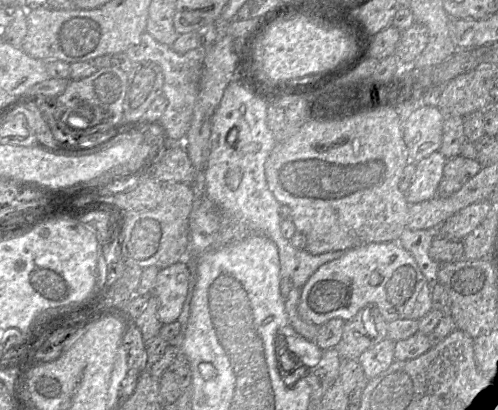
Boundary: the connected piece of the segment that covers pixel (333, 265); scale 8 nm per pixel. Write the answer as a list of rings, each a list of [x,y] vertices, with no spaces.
[[[397,241],[354,247],[340,258],[320,266],[301,288],[297,311],[302,320],[320,327],[334,318],[348,321],[365,307],[374,307],[387,323],[405,318],[419,320],[432,309],[431,284],[420,271],[413,256]]]

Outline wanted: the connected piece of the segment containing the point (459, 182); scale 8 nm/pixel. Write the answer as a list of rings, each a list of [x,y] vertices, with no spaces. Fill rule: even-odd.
[[[456,156],[446,159],[436,197],[446,198],[458,191],[482,166],[476,159]]]

